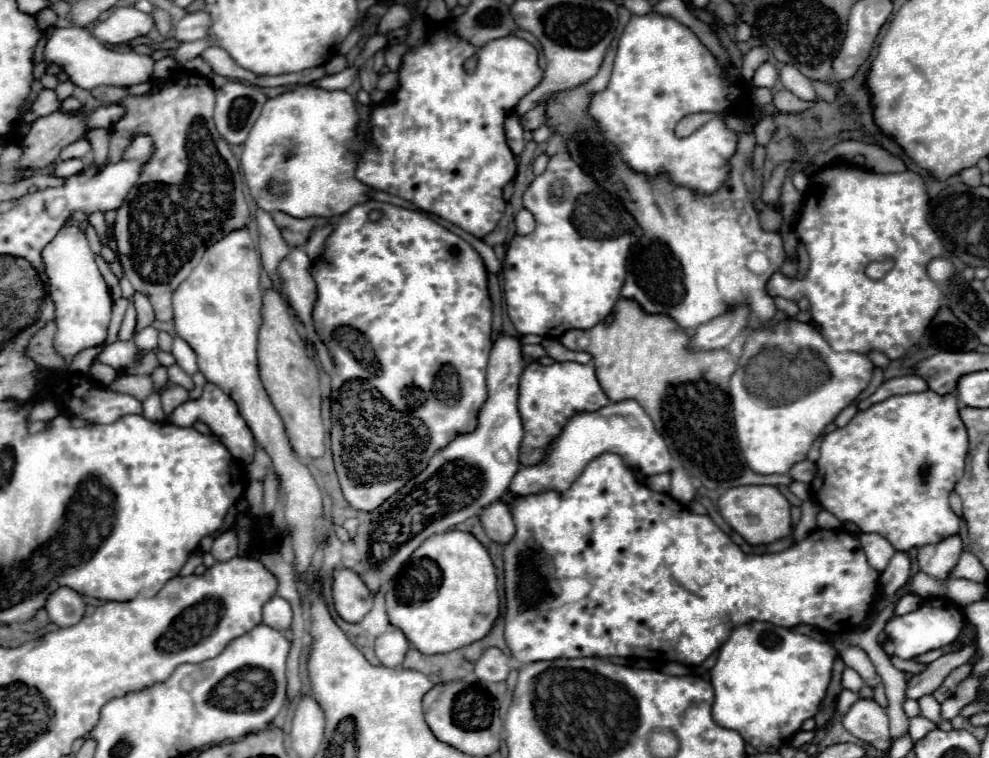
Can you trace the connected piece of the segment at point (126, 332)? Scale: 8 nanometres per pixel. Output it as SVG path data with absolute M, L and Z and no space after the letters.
M130 301L118 337L120 337L122 341L128 341L128 339L134 335L134 329L136 329L136 309L134 309L134 301Z

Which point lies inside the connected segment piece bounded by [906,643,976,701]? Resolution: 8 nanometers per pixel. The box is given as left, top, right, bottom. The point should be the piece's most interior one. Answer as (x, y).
(925, 683)

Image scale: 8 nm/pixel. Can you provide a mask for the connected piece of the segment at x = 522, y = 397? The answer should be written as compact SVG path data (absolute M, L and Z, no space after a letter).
M574 361L566 363L552 363L552 365L540 365L530 363L526 365L522 377L520 377L520 389L518 389L518 411L524 425L524 441L520 447L520 463L522 465L534 465L538 463L552 439L558 437L564 423L576 413L576 411L596 411L608 405L608 397L604 395L596 375L594 365L580 365Z

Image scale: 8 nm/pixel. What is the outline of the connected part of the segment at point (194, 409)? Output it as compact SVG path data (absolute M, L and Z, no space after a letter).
M206 383L204 391L202 391L202 397L200 399L188 399L186 403L178 405L174 409L174 413L170 415L170 421L178 427L190 427L194 421L204 421L214 435L218 435L222 439L222 443L228 447L228 451L240 461L240 463L252 463L252 457L254 457L254 447L256 447L256 441L254 441L254 435L252 431L248 429L246 421L242 419L242 415L238 413L238 407L236 403L232 401L232 397L228 397L220 387L212 385L212 383Z

